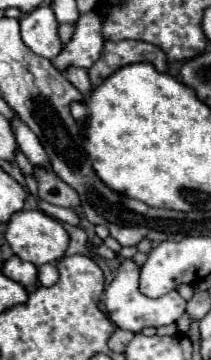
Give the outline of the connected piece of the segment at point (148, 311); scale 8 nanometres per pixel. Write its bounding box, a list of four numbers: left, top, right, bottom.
[104,260,186,332]

